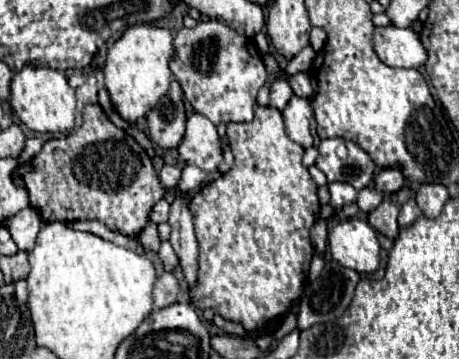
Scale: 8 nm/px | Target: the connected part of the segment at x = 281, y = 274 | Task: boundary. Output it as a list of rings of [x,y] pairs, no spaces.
[[[255,106],[255,118],[251,122],[227,124],[227,138],[235,156],[233,168],[203,186],[189,202],[199,242],[199,280],[189,290],[189,296],[197,308],[213,308],[225,320],[239,322],[245,330],[253,332],[283,316],[301,296],[303,280],[315,254],[309,230],[319,218],[319,198],[317,184],[301,162],[305,150],[287,136],[279,110]]]

